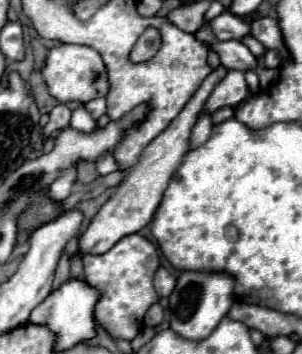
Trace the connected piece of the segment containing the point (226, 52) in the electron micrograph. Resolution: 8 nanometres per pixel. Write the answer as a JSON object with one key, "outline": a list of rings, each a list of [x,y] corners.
{"outline":[[[203,25],[195,35],[197,35],[197,39],[205,41],[211,49],[215,49],[219,53],[225,69],[237,69],[243,73],[245,71],[257,71],[259,59],[241,41],[217,41],[213,37],[209,25]]]}

